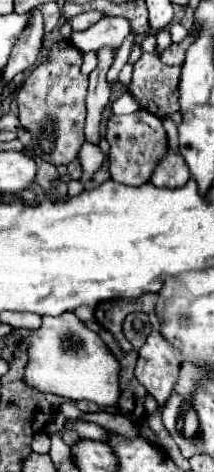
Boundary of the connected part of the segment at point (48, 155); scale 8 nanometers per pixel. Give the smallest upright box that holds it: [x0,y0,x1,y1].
[16,40,88,166]

